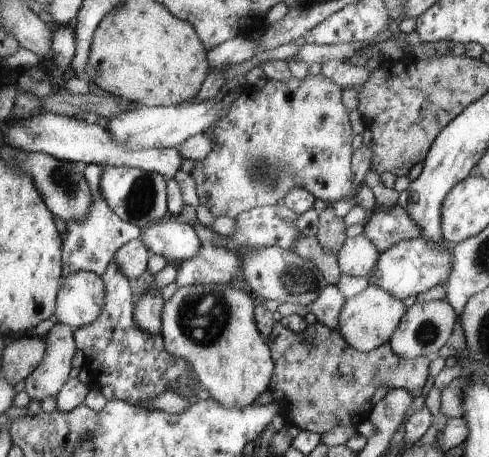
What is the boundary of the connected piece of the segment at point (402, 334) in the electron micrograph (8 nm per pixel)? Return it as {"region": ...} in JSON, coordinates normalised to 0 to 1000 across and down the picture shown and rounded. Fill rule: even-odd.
{"region":[[[910,654],[871,663],[853,659],[834,674],[828,691],[822,694],[820,709],[812,713],[812,722],[791,751],[810,775],[832,786],[871,779],[890,783],[928,726],[928,709],[937,698],[939,689]]]}

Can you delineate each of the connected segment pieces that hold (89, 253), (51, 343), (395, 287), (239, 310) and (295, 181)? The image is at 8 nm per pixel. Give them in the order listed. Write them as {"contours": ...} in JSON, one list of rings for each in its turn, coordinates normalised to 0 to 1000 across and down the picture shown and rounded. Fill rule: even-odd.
{"contours":[[[[176,361],[170,379],[184,407],[190,442],[182,460],[182,473],[166,484],[135,484],[135,505],[129,508],[131,543],[127,554],[131,606],[149,602],[160,593],[180,593],[209,604],[217,584],[235,565],[237,551],[270,523],[284,521],[290,501],[276,490],[254,486],[221,451],[211,429],[200,420],[202,403],[213,368],[200,361]]],[[[119,705],[94,733],[96,764],[86,792],[49,829],[53,862],[63,875],[86,880],[98,867],[115,867],[125,858],[131,836],[143,823],[147,810],[147,783],[155,775],[151,757],[151,718],[143,711]]],[[[851,519],[818,527],[777,554],[769,582],[753,604],[755,621],[793,637],[818,656],[836,648],[853,650],[892,621],[912,621],[922,593],[924,560],[922,538],[916,538],[908,525],[904,532],[888,532],[863,519]]],[[[399,621],[364,628],[352,652],[331,676],[329,733],[337,764],[374,792],[399,816],[413,851],[429,858],[429,871],[452,880],[460,891],[499,893],[524,882],[524,871],[548,853],[562,810],[560,783],[552,783],[552,757],[544,757],[526,705],[519,705],[519,661],[499,632],[479,630],[479,621]]],[[[658,160],[652,164],[628,164],[622,173],[609,173],[607,168],[575,177],[546,173],[544,184],[534,195],[503,184],[495,193],[491,212],[481,214],[474,239],[460,254],[454,254],[442,271],[427,276],[425,282],[413,289],[413,293],[431,302],[436,317],[434,328],[417,346],[397,352],[399,361],[389,379],[403,407],[409,449],[419,451],[440,475],[470,475],[481,479],[491,466],[507,464],[511,457],[524,453],[569,449],[581,438],[591,416],[597,416],[601,409],[624,411],[628,418],[634,418],[634,425],[644,435],[658,438],[671,451],[708,431],[720,431],[726,438],[722,425],[730,425],[732,416],[728,398],[724,398],[722,354],[716,354],[716,350],[722,350],[720,337],[728,335],[720,333],[720,276],[716,276],[716,263],[712,263],[712,245],[708,245],[708,236],[699,228],[695,201],[699,201],[695,186],[679,179],[679,175],[667,171]]]]}

